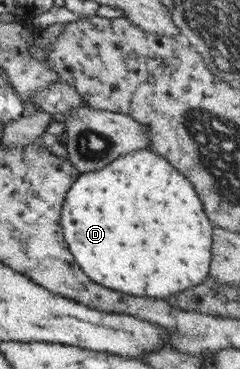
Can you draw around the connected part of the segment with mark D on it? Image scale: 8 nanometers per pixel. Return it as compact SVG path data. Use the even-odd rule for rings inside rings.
M149 149L133 150L128 154L117 156L116 160L110 164L104 165L100 169L92 172L79 173L76 180L73 180L72 186L66 191L64 202L60 209L60 226L62 227L62 236L74 262L82 268L82 272L96 284L118 290L124 294L132 296L148 296L148 298L164 298L172 292L182 292L188 286L194 286L202 282L209 274L209 262L211 259L211 230L213 224L208 221L204 214L200 199L196 196L192 184L182 174L176 172L176 169L162 156L150 152Z

